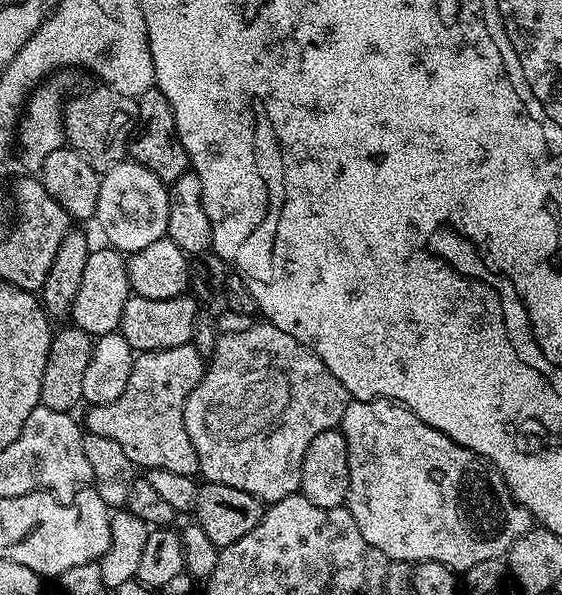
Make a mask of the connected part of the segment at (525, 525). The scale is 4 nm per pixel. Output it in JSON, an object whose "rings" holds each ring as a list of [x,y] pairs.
{"rings":[[[376,398],[372,402],[349,401],[344,418],[340,421],[338,429],[344,433],[348,459],[350,460],[350,488],[348,489],[348,500],[346,509],[354,516],[354,524],[358,524],[358,532],[366,536],[366,544],[378,548],[385,558],[394,562],[441,562],[457,572],[467,572],[474,568],[474,564],[482,564],[482,560],[494,560],[504,558],[512,545],[533,525],[534,519],[522,503],[513,498],[508,491],[508,485],[504,477],[496,470],[495,466],[479,458],[472,450],[459,446],[450,436],[430,428],[412,410],[406,409],[399,402],[393,402],[387,398]]]}

